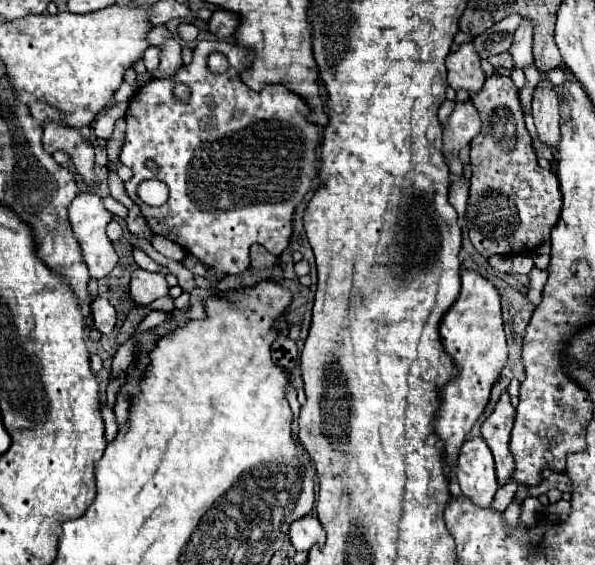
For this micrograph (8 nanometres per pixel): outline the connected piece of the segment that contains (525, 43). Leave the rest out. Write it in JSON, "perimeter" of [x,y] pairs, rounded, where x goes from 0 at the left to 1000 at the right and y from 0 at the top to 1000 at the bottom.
{"perimeter":[[[879,34],[866,55],[866,69],[859,80],[859,97],[862,97],[866,119],[879,122],[896,112],[892,80],[896,80],[896,41],[889,34]]]}

